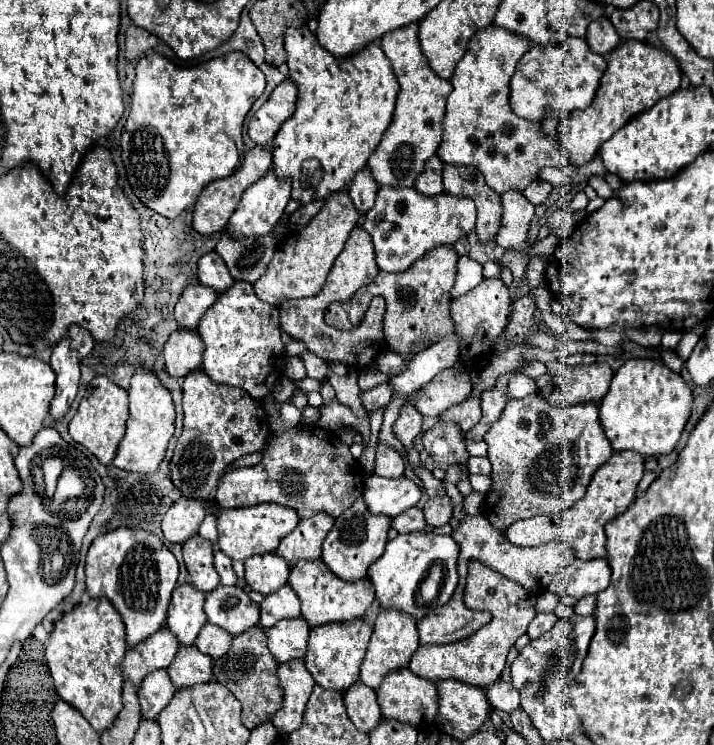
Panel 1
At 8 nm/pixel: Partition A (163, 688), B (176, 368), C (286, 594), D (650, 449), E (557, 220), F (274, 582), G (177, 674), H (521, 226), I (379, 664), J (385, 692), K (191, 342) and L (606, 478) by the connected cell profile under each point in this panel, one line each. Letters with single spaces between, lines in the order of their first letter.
A
B K
C
D
E
F
G
H
I
J
L

